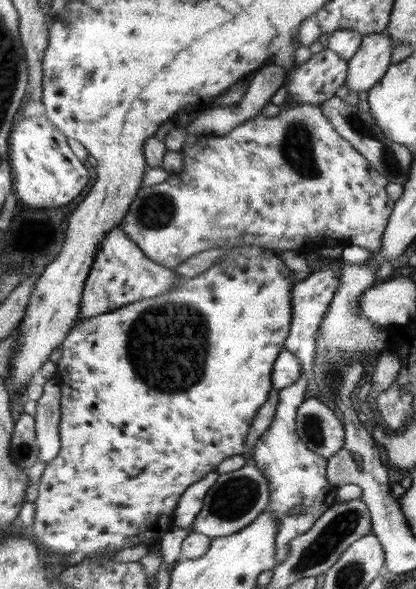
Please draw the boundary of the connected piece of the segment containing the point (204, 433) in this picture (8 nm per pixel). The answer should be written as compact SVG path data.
M302 104L294 109L280 111L278 116L267 117L258 114L224 136L200 136L193 144L187 142L182 146L184 167L177 174L157 185L140 188L136 199L125 213L119 227L132 238L132 241L144 252L148 259L173 269L184 263L189 257L214 249L215 247L234 247L224 254L212 267L200 275L184 278L166 293L132 302L111 312L101 313L89 318L80 318L68 332L60 345L61 357L57 361L55 376L59 379L61 389L61 420L59 434L61 448L58 455L45 465L38 488L35 505L35 520L32 534L40 545L61 558L79 558L96 555L96 553L116 553L134 545L152 542L152 547L159 549L164 534L175 525L173 511L180 496L207 473L217 471L219 463L232 455L246 452L245 439L250 431L250 424L261 405L266 403L273 388L271 373L280 351L285 349L290 322L292 319L291 295L293 281L291 270L277 252L299 250L310 253L328 240L337 240L343 244L358 245L375 253L381 249L382 236L387 226L395 202L387 195L389 179L380 175L371 163L338 134L321 112L319 106Z

